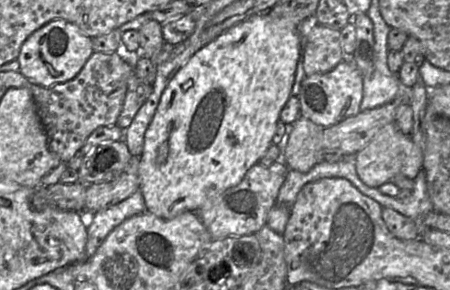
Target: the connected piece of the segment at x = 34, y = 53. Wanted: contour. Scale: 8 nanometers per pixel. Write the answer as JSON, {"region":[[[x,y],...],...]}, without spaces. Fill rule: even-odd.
{"region":[[[54,19],[30,34],[17,57],[19,71],[29,81],[42,87],[67,82],[81,71],[94,53],[92,38],[65,19]]]}

